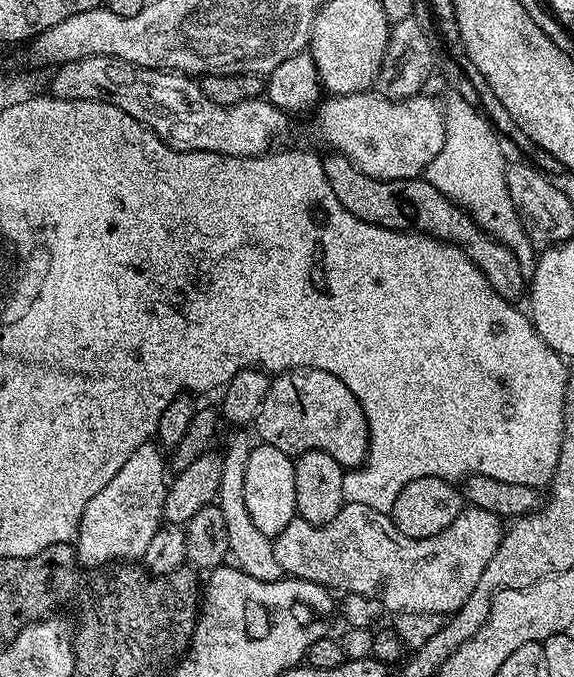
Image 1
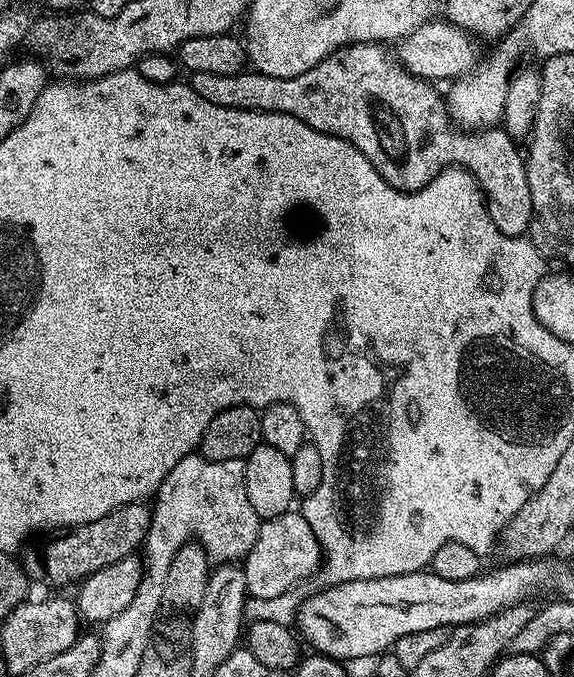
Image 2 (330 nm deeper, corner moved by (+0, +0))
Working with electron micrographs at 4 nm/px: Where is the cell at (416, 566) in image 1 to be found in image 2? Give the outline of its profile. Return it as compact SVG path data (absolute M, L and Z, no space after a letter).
M299 511L283 512L280 516L261 523L258 538L242 561L248 595L256 602L278 598L284 592L293 591L299 580L306 579L321 564L320 543L314 530L310 530L310 522L306 522Z

